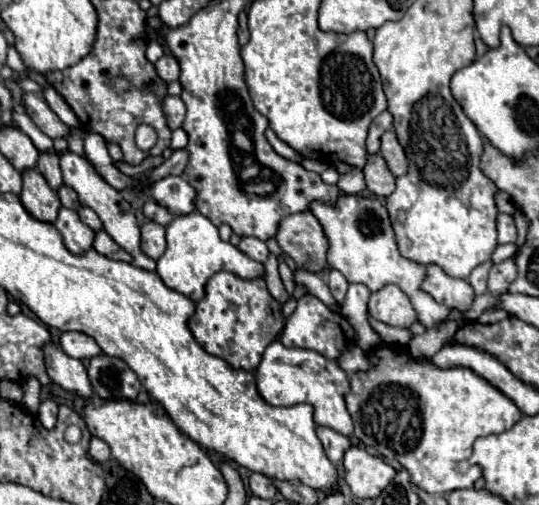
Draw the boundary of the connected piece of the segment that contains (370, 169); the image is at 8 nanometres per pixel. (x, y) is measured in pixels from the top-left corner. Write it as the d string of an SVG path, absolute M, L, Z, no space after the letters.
M373 154L367 158L367 166L363 168L363 174L365 174L367 188L373 194L387 198L395 190L395 176L387 168L385 158L381 154Z

